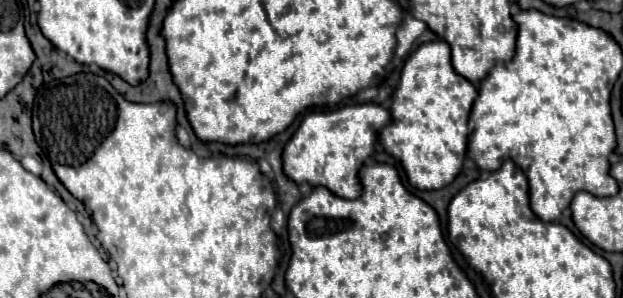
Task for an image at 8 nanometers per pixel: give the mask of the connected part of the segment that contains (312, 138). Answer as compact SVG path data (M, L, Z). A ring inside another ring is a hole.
M376 104L312 112L302 120L298 132L294 132L294 136L282 150L284 174L296 184L308 182L310 186L324 186L340 198L356 200L362 192L358 182L358 168L374 152L376 130L380 130L388 122L390 112Z

